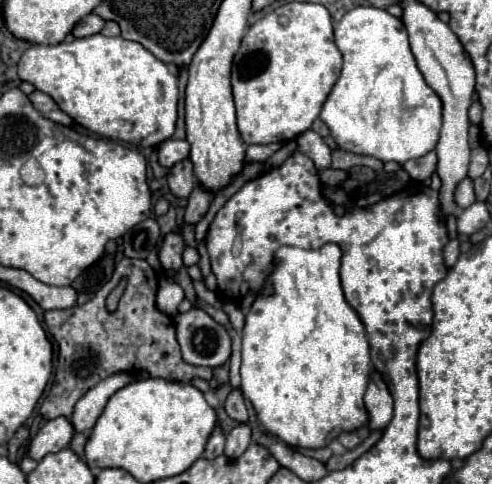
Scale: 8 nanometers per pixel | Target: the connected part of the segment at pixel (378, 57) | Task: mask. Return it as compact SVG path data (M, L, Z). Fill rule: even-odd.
M362 5L354 7L340 19L334 29L334 37L336 47L344 57L344 67L322 107L320 119L330 127L330 133L338 141L340 149L396 163L406 163L408 159L418 159L432 151L442 127L442 103L416 67L404 23L384 9Z

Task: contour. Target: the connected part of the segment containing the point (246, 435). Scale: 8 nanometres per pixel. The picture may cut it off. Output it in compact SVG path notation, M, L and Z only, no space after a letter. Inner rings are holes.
M240 423L240 425L236 425L230 433L228 433L228 437L226 437L226 455L230 457L230 459L236 459L236 457L240 457L246 449L248 449L248 445L250 445L250 433L252 433L252 429L250 429L250 425L248 423Z

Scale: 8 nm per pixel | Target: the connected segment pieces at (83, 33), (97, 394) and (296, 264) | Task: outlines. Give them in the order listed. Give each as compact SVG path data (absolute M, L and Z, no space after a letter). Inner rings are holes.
M90 13L90 15L86 15L76 27L74 27L74 31L72 31L72 35L76 37L76 39L80 39L80 37L90 37L90 35L96 35L96 33L100 33L102 31L102 27L104 27L104 19L102 17L98 17L96 13Z
M116 373L106 377L106 381L100 381L94 389L90 389L74 407L72 413L72 425L76 431L84 431L84 429L92 429L94 421L100 417L106 401L124 385L130 383L130 375L126 373Z
M332 245L332 247L320 247L320 249L298 249L298 247L282 247L276 255L278 261L278 269L268 277L268 285L264 287L264 291L256 297L256 301L250 307L250 313L246 315L246 325L242 331L242 391L244 397L252 403L258 421L262 423L262 427L282 439L286 445L290 447L304 447L304 449L322 449L328 447L340 433L346 431L356 431L360 427L364 427L368 423L366 417L366 405L364 405L364 393L366 393L366 385L368 385L368 377L370 377L370 351L368 351L368 339L364 333L364 325L358 317L358 313L346 303L344 293L342 293L342 285L340 285L340 247Z

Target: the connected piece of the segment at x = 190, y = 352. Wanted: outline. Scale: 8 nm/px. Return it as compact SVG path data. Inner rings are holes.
M192 307L174 317L182 357L190 365L220 367L230 357L230 335L208 313Z

